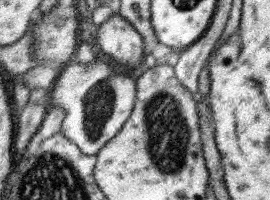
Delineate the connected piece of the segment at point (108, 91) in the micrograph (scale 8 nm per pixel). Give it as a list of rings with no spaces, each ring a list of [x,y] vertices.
[[[96,58],[87,65],[83,65],[78,60],[71,62],[70,65],[63,65],[61,73],[53,81],[52,87],[50,88],[50,91],[52,92],[52,106],[54,109],[64,109],[65,115],[61,122],[61,134],[63,134],[68,140],[74,141],[74,144],[76,144],[85,155],[95,155],[110,139],[113,138],[113,136],[117,135],[117,132],[121,130],[122,126],[124,126],[124,123],[129,119],[129,116],[133,112],[137,93],[136,81],[134,74],[127,73],[126,71],[114,72],[108,62],[103,62]]]

